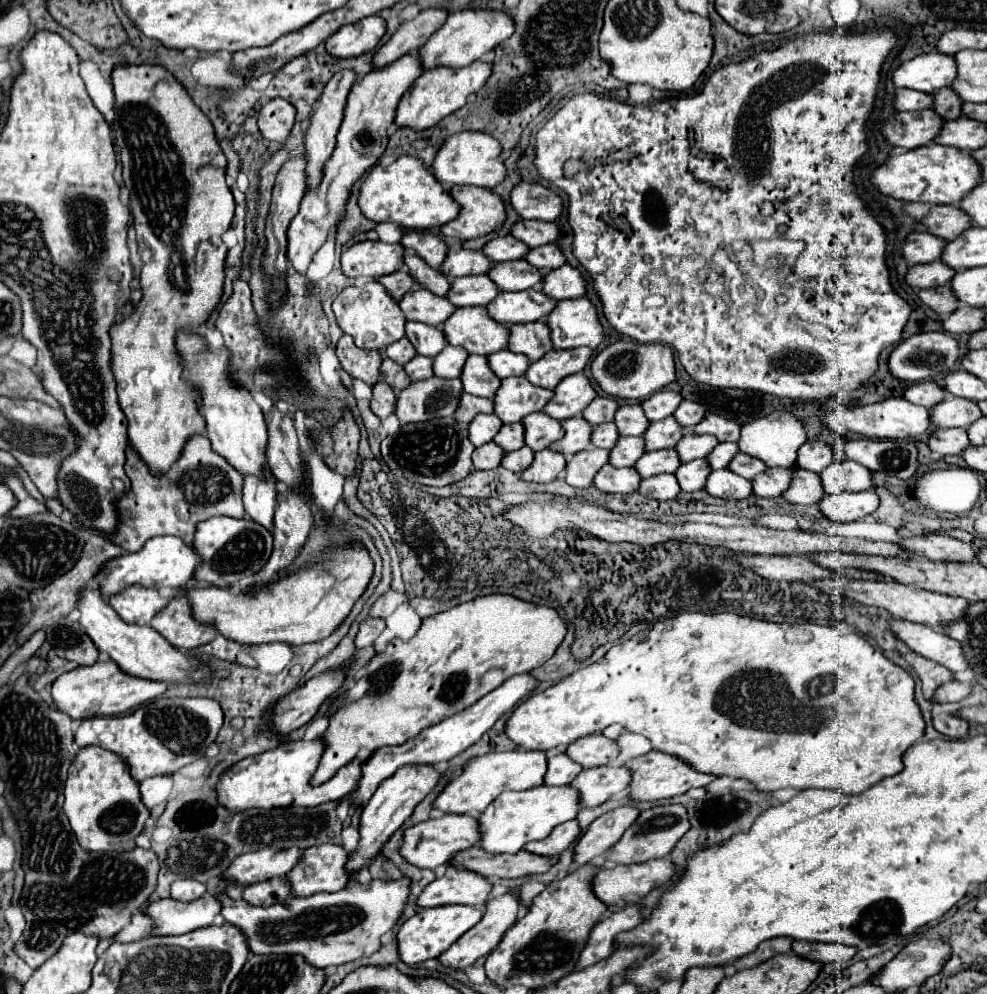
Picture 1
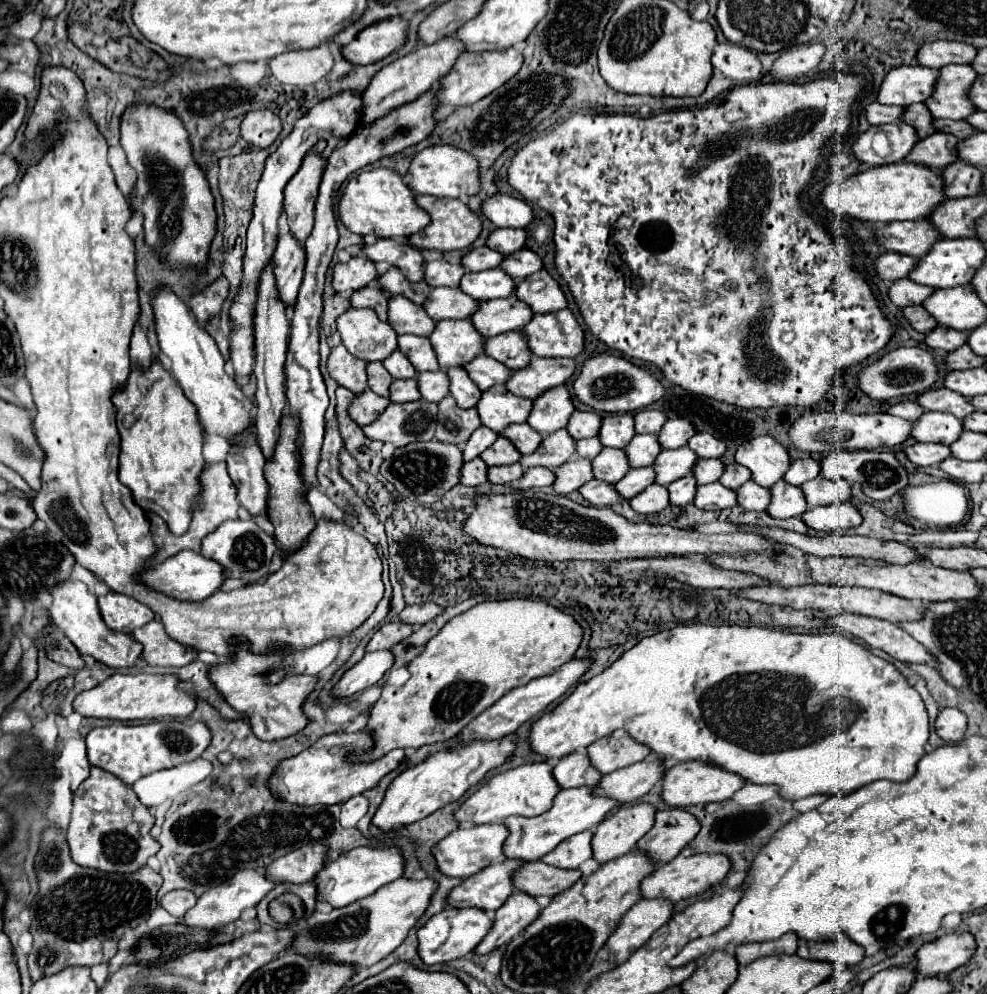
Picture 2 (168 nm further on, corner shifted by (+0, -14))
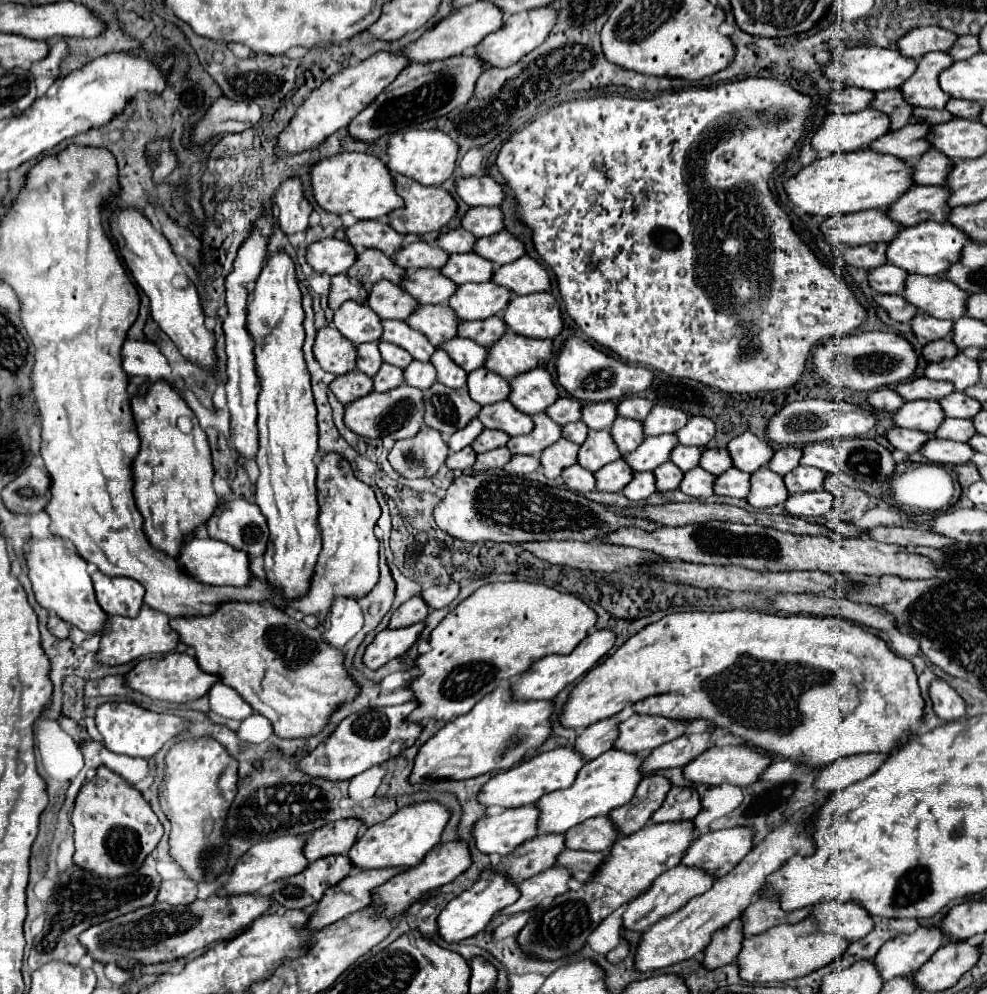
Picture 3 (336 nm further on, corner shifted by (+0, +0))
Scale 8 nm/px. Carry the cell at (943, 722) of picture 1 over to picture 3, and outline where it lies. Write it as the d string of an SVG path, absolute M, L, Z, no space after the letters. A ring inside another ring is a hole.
M935 678L929 694L933 700L933 710L943 722L959 720L965 714L965 700L945 680Z

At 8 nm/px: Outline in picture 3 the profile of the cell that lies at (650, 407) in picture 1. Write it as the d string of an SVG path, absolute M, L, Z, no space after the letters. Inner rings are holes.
M631 396L631 398L625 398L619 402L617 406L617 414L623 416L623 418L633 418L633 420L639 420L643 422L645 416L653 410L653 402L647 400L647 398L639 398L639 396Z

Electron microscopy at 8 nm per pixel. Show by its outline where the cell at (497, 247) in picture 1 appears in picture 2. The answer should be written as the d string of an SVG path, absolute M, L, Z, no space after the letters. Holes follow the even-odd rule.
M481 246L481 248L473 248L469 250L463 258L461 258L461 264L465 266L465 270L469 272L481 272L481 270L489 270L489 268L497 268L503 260L503 254L499 252L493 252L491 248L487 246Z

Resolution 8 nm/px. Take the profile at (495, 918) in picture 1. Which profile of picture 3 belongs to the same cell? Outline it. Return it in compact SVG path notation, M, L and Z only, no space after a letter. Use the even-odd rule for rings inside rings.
M557 866L545 870L545 872L537 874L537 876L531 876L527 880L523 880L521 884L517 884L517 888L521 892L519 900L513 902L511 906L503 908L499 914L517 914L517 912L533 910L543 900L565 894L569 890L567 880L569 880L569 872L561 870Z

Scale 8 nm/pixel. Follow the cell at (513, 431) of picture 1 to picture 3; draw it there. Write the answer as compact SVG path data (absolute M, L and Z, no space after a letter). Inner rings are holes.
M483 430L481 436L477 436L477 442L473 442L475 452L489 452L495 448L501 448L509 442L509 436L501 430Z

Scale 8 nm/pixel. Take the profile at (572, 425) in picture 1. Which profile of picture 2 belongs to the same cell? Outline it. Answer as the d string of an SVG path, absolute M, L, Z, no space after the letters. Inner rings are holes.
M557 430L541 440L537 452L531 452L529 456L521 456L519 464L523 468L543 466L555 470L563 462L567 462L573 454L575 454L575 440L569 436L567 430Z

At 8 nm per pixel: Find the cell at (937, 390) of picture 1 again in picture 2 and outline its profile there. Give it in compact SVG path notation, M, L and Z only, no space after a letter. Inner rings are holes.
M909 400L899 402L899 404L893 404L893 406L887 410L887 414L891 414L891 416L899 416L899 418L909 420L909 422L917 422L919 416L921 416L923 412L925 412L925 410L923 410L917 402L909 402Z

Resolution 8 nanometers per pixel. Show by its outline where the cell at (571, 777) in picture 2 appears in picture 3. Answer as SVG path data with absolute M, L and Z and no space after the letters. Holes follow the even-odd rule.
M601 720L577 734L575 750L589 762L603 752L613 748L613 742L617 738L617 722L615 720Z

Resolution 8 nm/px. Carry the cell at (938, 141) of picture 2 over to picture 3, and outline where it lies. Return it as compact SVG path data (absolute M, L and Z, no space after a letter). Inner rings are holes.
M915 122L915 124L909 124L901 130L885 134L885 138L873 142L871 148L877 152L883 152L883 154L897 156L907 162L915 162L931 148L931 144L927 140L929 132L931 132L929 124Z

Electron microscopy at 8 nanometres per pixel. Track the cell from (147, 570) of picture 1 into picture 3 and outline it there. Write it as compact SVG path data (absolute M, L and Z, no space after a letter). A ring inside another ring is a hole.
M191 538L181 546L181 552L177 556L179 566L193 576L195 580L211 586L245 586L251 578L249 572L249 558L245 552L235 550L233 546L213 540L213 538Z

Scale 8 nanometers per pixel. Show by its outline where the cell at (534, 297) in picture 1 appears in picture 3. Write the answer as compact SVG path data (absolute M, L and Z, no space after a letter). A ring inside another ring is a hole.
M495 282L459 286L457 294L449 298L449 306L461 320L485 320L497 316L511 302L511 292Z

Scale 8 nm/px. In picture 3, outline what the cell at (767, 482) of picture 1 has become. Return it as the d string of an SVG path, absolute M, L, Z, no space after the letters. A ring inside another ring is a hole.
M729 468L715 482L715 494L721 494L721 496L747 498L749 490L751 490L751 476L737 468Z

